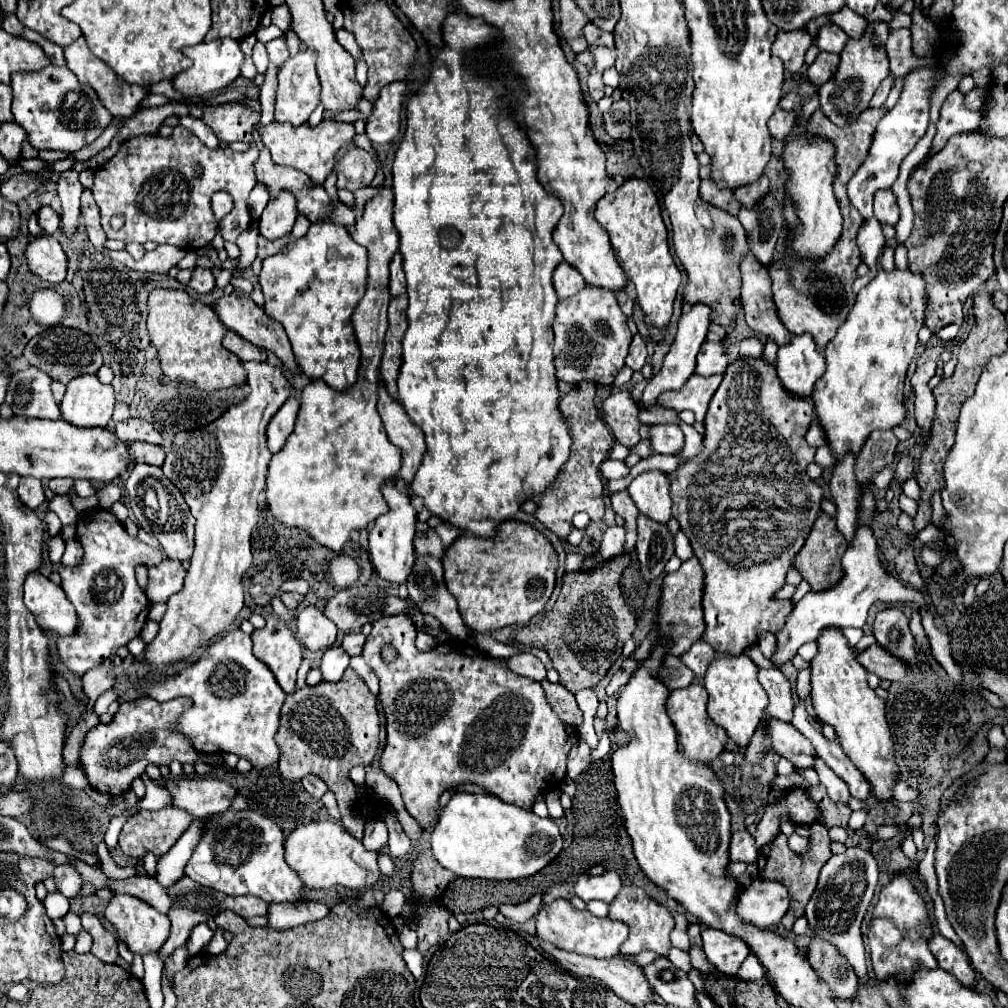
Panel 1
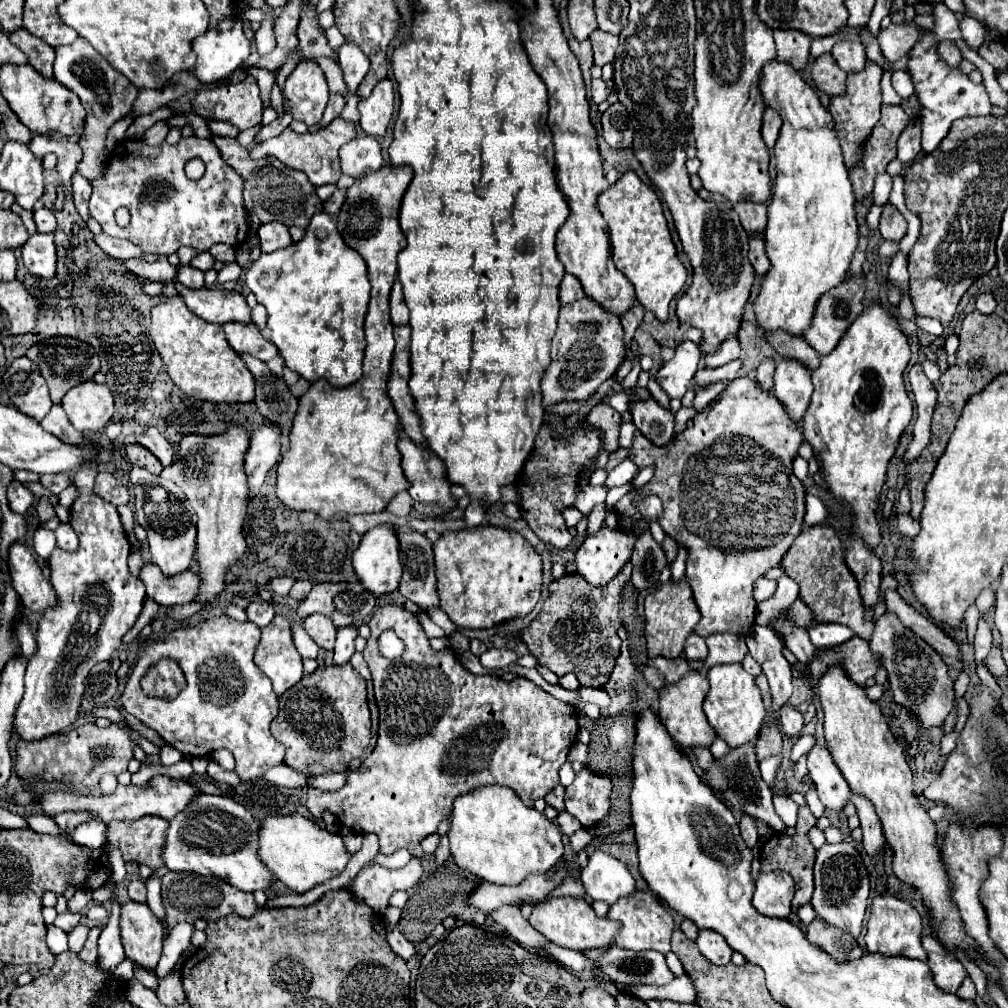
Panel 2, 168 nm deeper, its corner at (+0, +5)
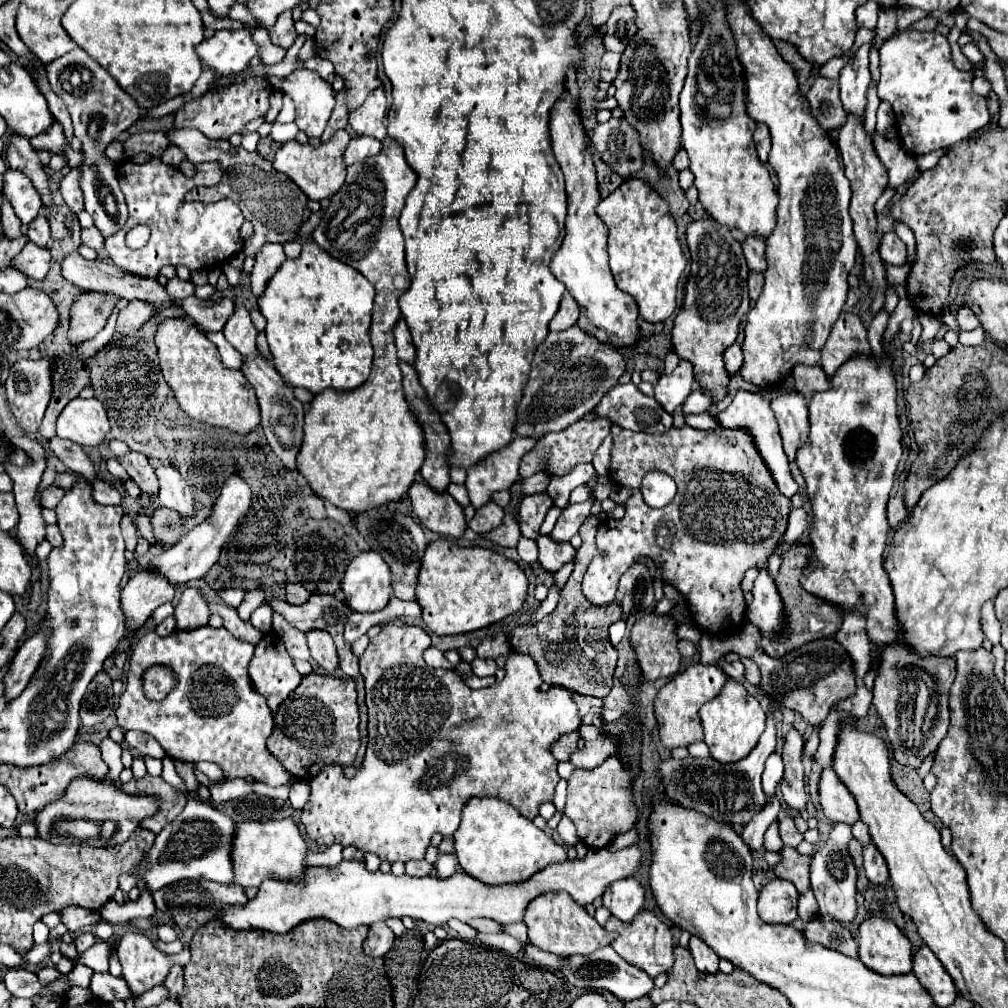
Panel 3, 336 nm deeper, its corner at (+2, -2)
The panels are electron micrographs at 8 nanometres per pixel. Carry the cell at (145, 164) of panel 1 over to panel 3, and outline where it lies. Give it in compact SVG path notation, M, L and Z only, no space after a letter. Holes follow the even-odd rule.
M150 159L144 165L136 165L132 161L124 161L118 165L118 181L126 195L126 205L130 217L116 235L106 239L106 251L114 265L124 271L156 277L164 265L184 265L190 271L206 269L218 263L224 263L228 257L240 253L244 249L244 241L240 237L240 227L244 223L244 215L240 207L232 199L222 199L216 203L182 203L184 195L194 187L210 187L218 185L222 179L220 163L202 163L198 165L198 173L194 179L186 179L178 167L166 165L160 159ZM136 227L150 227L150 241L142 249L130 249L126 245L126 233Z

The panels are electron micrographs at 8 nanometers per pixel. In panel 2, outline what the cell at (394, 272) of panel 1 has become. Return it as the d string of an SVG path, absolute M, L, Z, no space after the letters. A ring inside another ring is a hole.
M396 282L392 286L392 292L390 292L390 314L392 314L394 324L406 324L408 322L408 308L406 308L406 302L402 296L400 282Z

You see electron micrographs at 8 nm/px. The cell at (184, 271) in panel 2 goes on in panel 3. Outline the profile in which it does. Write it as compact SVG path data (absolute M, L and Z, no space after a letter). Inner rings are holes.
M174 277L166 283L166 293L170 295L170 299L186 299L186 297L194 295L194 283Z

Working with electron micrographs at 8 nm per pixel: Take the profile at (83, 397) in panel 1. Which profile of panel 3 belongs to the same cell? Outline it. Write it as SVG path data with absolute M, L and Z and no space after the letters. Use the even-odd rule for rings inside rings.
M72 399L56 421L56 435L82 447L98 447L110 431L106 409L98 399Z

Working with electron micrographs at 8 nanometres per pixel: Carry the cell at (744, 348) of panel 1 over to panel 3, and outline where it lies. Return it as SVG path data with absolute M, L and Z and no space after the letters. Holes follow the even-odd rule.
M694 389L694 391L688 395L686 403L682 405L682 413L684 413L684 415L690 415L690 413L704 413L710 405L712 405L710 397L704 395L700 389Z

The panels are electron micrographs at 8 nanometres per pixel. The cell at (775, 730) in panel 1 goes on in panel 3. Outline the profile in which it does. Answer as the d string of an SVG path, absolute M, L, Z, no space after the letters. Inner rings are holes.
M826 769L820 775L820 805L824 815L834 823L854 825L860 819L854 795L850 795L848 787L840 783L834 769Z

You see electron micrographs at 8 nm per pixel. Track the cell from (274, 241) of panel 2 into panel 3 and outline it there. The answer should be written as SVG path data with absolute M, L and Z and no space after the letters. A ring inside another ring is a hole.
M268 243L266 247L260 249L256 255L256 265L250 275L250 289L254 297L260 297L270 281L270 277L278 271L278 267L286 261L284 249L278 243Z

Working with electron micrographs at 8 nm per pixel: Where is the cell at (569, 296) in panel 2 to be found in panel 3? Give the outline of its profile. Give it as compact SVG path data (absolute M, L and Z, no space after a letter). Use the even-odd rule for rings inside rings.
M566 291L564 297L562 297L562 301L560 301L560 309L558 309L558 313L554 315L554 319L550 321L548 329L550 329L550 331L564 331L564 329L576 325L578 313L580 313L580 309L578 309L576 301L574 301L574 299L570 297L570 293Z

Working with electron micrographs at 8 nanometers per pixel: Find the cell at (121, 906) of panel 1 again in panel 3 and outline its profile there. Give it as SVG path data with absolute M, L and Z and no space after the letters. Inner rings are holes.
M128 931L118 945L118 957L122 965L122 977L134 995L134 1001L156 985L162 985L170 967L187 965L191 959L189 949L168 957L156 951L154 943L138 931Z

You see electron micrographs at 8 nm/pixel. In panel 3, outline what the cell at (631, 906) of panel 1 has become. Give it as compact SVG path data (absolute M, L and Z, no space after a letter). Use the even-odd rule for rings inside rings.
M640 911L640 915L634 917L634 923L622 923L620 919L610 917L608 923L604 925L606 931L618 933L614 943L614 951L630 965L646 971L650 977L656 977L660 973L668 973L670 965L674 965L674 941L670 929L650 911Z

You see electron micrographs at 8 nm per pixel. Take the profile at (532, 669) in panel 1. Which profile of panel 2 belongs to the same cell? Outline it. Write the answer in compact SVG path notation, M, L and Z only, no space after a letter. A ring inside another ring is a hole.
M490 648L480 656L480 664L488 670L500 670L518 662L518 654L508 648Z

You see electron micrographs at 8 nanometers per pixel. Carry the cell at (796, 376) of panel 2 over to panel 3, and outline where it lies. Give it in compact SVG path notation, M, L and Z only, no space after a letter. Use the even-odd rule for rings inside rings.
M780 393L772 401L772 411L778 421L782 447L788 461L796 459L798 447L808 439L808 405L800 393Z

